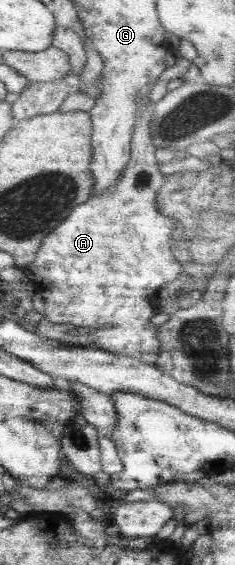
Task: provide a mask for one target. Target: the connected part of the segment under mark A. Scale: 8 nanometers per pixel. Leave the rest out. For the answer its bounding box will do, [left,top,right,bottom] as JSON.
[22,97,185,365]

